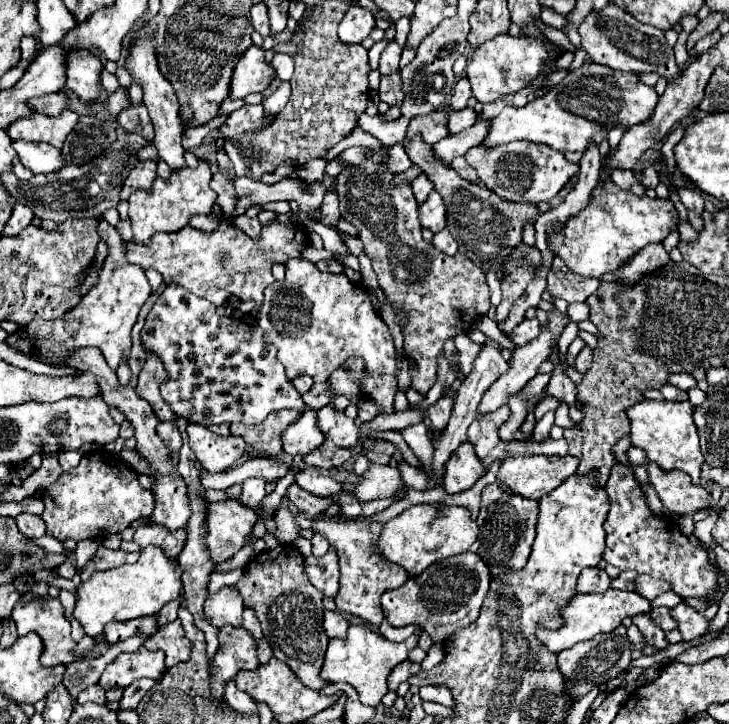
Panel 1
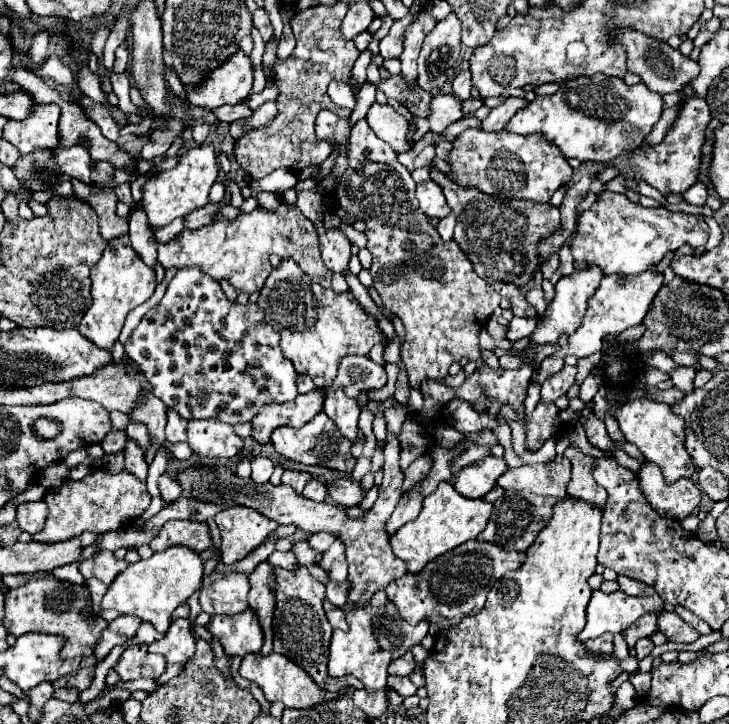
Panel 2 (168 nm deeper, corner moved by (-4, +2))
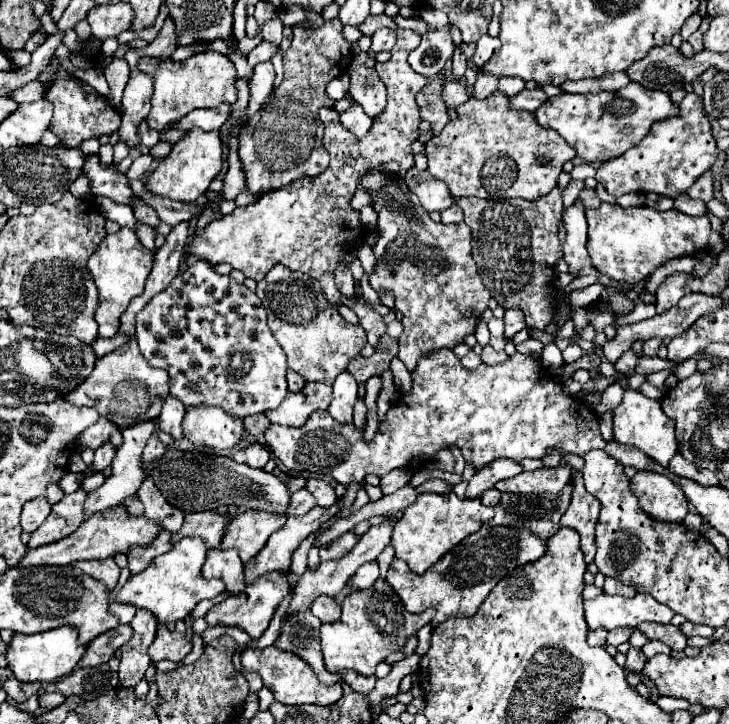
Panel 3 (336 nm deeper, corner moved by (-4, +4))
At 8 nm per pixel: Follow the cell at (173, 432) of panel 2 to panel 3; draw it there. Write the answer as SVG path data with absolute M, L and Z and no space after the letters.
M168 396L168 400L164 400L164 406L162 406L162 412L158 416L158 428L166 434L170 434L174 440L182 440L184 434L182 434L182 428L180 428L180 422L184 418L184 412L186 408L182 406L180 400Z

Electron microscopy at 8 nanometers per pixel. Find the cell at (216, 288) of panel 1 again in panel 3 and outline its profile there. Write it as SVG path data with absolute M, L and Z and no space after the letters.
M398 28L398 42L392 48L392 58L386 64L376 64L376 72L388 88L388 106L386 110L374 118L372 130L366 138L356 140L352 132L342 128L340 116L336 110L320 108L318 116L324 124L324 138L322 144L330 146L330 166L314 178L294 180L292 184L276 190L266 192L256 204L236 208L232 214L224 216L222 220L210 222L206 228L196 230L190 244L190 254L196 254L210 264L228 262L232 268L240 270L246 278L262 280L266 272L276 264L282 262L290 270L300 270L314 280L320 282L324 296L332 304L346 304L350 306L358 318L362 328L368 334L368 344L373 347L380 344L380 338L386 332L386 324L380 314L366 310L366 306L356 304L356 300L348 300L340 296L334 284L334 268L340 260L352 262L354 258L354 244L362 236L362 222L358 212L350 208L350 200L356 192L358 178L372 168L382 170L386 164L386 172L404 174L414 166L414 154L410 144L420 136L418 124L420 114L416 106L416 94L424 88L426 78L414 72L408 64L408 52L420 44L420 34L414 30Z

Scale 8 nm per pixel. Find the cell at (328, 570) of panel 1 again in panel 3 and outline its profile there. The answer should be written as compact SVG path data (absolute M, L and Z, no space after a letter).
M346 532L340 538L336 538L330 544L326 544L326 548L322 546L320 548L320 558L322 560L338 560L338 558L346 556L354 548L356 540L358 540L358 536L354 532Z

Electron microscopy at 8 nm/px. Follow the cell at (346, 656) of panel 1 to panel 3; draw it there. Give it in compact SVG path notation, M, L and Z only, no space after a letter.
M376 580L374 588L352 592L342 602L342 618L334 624L322 624L320 640L324 652L324 664L328 672L342 672L344 668L356 670L362 676L374 676L374 670L392 652L404 648L406 640L434 618L434 608L420 614L410 614L396 592L386 584L386 580Z

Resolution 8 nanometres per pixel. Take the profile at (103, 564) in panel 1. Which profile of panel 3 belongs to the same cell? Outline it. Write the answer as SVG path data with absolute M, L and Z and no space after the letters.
M104 558L104 560L86 560L86 562L76 562L72 564L76 568L80 568L82 572L86 572L88 576L100 580L106 584L108 590L114 590L120 578L120 568L114 562L114 558Z

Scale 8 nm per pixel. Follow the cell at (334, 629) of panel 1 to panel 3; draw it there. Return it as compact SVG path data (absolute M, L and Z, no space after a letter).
M318 596L310 608L312 608L314 616L318 616L322 622L340 620L340 604L330 596Z

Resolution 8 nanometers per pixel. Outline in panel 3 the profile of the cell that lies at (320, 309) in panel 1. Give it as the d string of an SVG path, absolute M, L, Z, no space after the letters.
M274 264L264 280L258 282L256 294L266 308L268 328L288 356L288 366L308 382L332 386L334 378L344 372L348 362L366 346L364 328L346 322L338 308L326 300L320 284L302 272Z

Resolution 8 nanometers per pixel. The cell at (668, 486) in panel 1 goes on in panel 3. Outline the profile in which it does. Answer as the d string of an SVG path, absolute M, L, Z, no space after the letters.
M636 472L630 480L630 488L636 494L636 498L640 500L640 508L644 512L648 512L654 520L662 520L662 522L682 522L684 516L688 514L688 500L684 500L684 492L680 492L680 486L672 480L668 480L668 476L664 474L654 474L654 472Z

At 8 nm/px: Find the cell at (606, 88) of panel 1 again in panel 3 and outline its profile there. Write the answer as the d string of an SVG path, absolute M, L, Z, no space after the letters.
M636 82L616 92L596 94L558 94L546 100L536 112L536 122L544 128L556 130L576 150L576 156L584 162L604 162L622 156L628 148L636 146L658 120L666 120L678 114L678 106L672 104L666 92L648 90Z

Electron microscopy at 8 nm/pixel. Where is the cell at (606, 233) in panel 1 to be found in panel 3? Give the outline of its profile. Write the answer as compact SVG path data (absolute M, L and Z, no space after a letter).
M604 202L596 210L586 210L588 220L588 254L592 264L606 276L636 284L648 278L666 260L694 254L708 246L710 220L708 216L688 216L678 210L658 212L648 206L622 208L618 204Z

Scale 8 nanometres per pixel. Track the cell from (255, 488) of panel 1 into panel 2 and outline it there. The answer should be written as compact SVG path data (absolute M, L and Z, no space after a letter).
M264 456L252 458L252 480L254 482L268 482L272 476L272 470L274 470L272 460L268 460Z

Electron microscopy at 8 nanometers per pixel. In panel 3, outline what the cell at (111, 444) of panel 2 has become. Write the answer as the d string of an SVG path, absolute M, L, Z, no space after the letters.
M110 442L102 444L98 450L96 450L96 456L94 456L94 462L92 462L92 468L102 472L106 466L112 464L112 458L116 454L116 446L112 446Z

